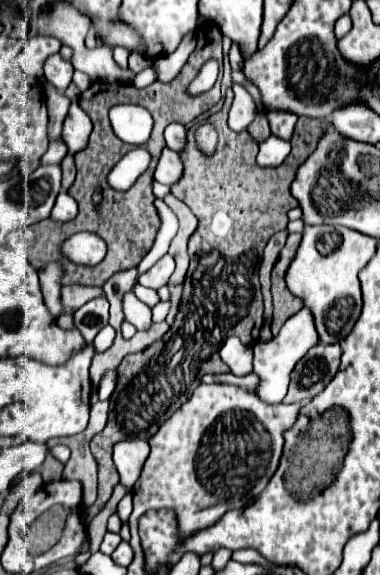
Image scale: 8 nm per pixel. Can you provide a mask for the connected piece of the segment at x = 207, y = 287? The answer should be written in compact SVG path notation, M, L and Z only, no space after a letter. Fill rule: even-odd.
M229 88L221 112L205 120L207 124L213 124L219 134L215 154L209 156L201 152L193 132L197 130L197 124L189 128L191 136L185 152L181 154L185 172L183 178L171 186L171 192L173 196L183 200L193 210L193 214L197 214L201 226L189 240L191 266L185 278L183 302L179 306L175 324L169 328L169 338L179 344L175 344L177 350L167 350L167 340L159 340L139 354L125 356L119 364L117 386L111 394L107 428L93 440L93 448L97 448L97 452L103 452L103 456L99 460L99 496L91 508L85 508L87 522L103 508L113 488L119 484L119 474L111 458L111 448L121 440L149 440L153 434L157 434L161 422L165 422L171 404L177 402L179 396L191 394L201 384L199 378L203 378L205 374L229 372L229 366L219 356L219 348L223 346L225 338L239 336L243 344L253 344L259 340L259 328L263 326L263 298L257 272L263 248L275 232L287 228L287 212L297 206L297 200L289 192L289 184L293 182L297 168L313 152L313 140L317 140L319 134L325 130L325 120L299 118L291 138L293 150L287 156L285 166L261 168L255 162L259 150L257 140L247 130L235 134L227 126L231 100L233 90ZM307 134L311 134L311 142L305 142ZM175 336L199 336L197 342L201 346L195 346L193 342L187 344L185 340L175 340Z

